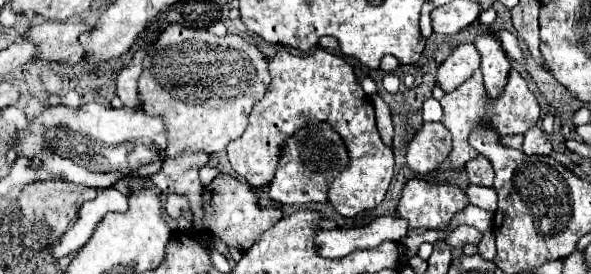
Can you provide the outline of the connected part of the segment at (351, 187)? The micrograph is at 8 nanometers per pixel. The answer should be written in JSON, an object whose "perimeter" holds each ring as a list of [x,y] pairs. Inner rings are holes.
{"perimeter":[[[323,48],[307,56],[279,50],[269,60],[269,72],[271,84],[265,96],[253,106],[247,130],[227,146],[227,158],[235,174],[253,188],[269,186],[287,138],[295,136],[305,126],[327,122],[341,132],[349,154],[347,168],[327,186],[329,202],[345,218],[353,218],[367,208],[377,208],[393,178],[393,152],[383,144],[377,132],[375,108],[357,82],[351,64],[343,56],[335,56]]]}

